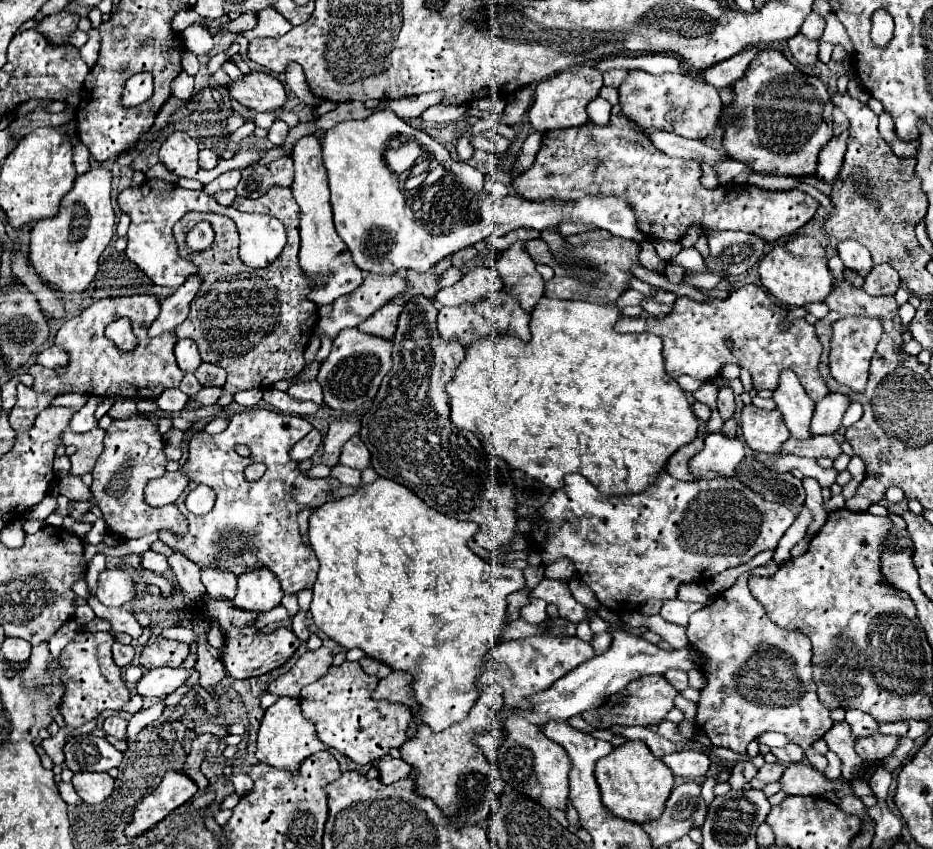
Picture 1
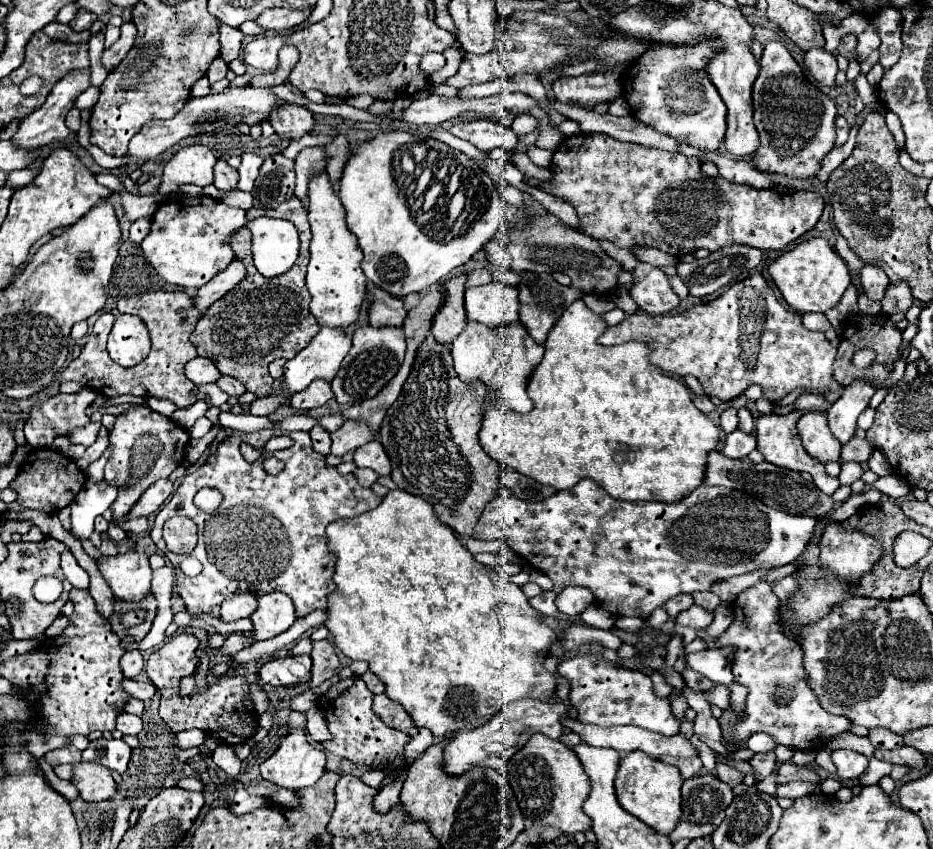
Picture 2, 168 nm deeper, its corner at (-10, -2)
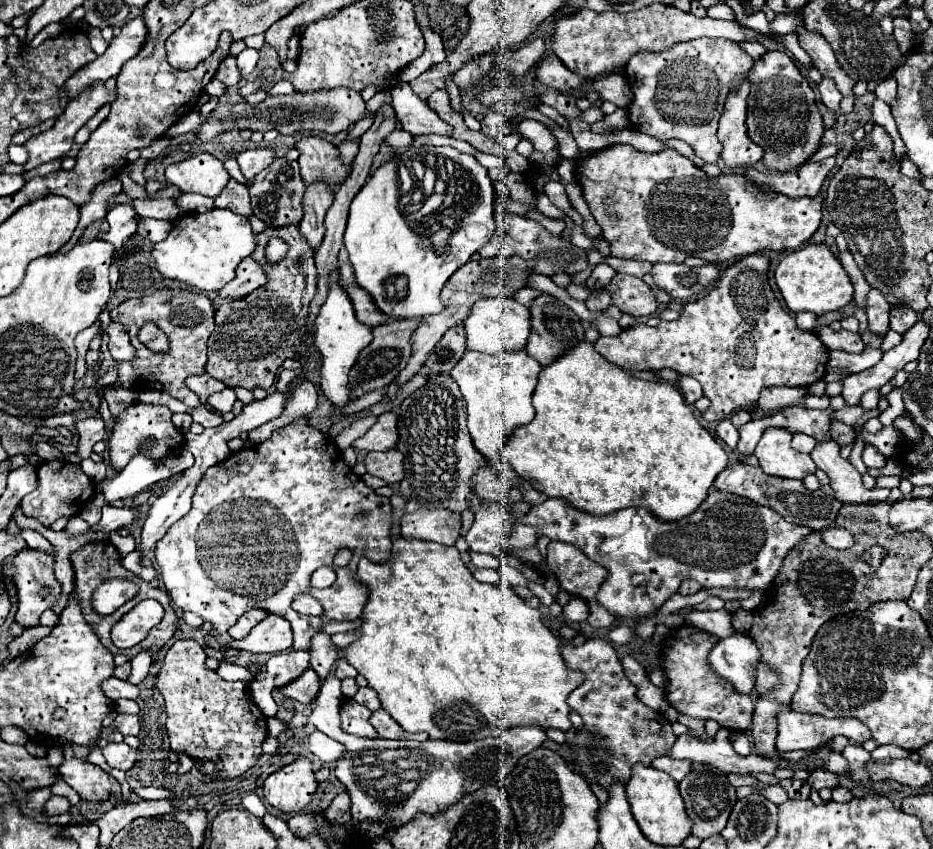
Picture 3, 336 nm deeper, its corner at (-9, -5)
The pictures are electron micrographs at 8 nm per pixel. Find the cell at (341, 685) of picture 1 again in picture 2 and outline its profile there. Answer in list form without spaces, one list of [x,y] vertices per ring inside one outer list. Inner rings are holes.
[[[358,675],[340,679],[338,683],[334,683],[320,697],[320,707],[324,709],[324,717],[326,717],[332,739],[318,743],[318,747],[326,749],[338,757],[350,759],[356,765],[384,767],[384,765],[392,763],[392,759],[396,759],[404,751],[406,743],[410,741],[410,735],[388,727],[372,711],[372,699],[374,699],[374,693],[366,687],[366,683]]]

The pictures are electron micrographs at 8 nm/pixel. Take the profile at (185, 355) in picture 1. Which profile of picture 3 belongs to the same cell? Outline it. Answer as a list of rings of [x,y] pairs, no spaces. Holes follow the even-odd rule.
[[[201,374],[201,376],[191,376],[187,378],[187,386],[201,398],[201,402],[207,400],[207,396],[215,394],[215,392],[221,392],[225,386],[223,382],[211,378],[209,374]]]

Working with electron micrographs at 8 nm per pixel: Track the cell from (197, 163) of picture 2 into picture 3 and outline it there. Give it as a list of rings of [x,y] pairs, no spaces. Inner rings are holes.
[[[199,154],[179,164],[171,164],[165,176],[167,184],[177,186],[181,192],[195,192],[209,198],[217,198],[229,182],[223,162],[211,154]]]

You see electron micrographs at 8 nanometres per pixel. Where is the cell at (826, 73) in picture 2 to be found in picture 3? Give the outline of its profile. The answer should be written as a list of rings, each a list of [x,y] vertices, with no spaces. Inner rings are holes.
[[[823,78],[823,82],[819,84],[819,92],[821,92],[821,102],[831,112],[839,112],[839,102],[843,96],[839,94],[839,90],[835,90],[835,82],[829,82],[829,78]]]

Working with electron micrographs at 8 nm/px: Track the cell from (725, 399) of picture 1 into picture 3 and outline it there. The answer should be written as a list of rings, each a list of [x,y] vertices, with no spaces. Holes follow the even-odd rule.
[[[725,418],[725,420],[721,420],[721,422],[717,424],[717,436],[719,436],[731,450],[735,450],[737,442],[739,442],[739,430],[731,424],[729,418]]]

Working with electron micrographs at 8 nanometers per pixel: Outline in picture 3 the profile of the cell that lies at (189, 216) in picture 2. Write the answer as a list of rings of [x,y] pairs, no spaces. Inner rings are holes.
[[[211,210],[211,212],[205,212],[205,214],[187,214],[179,220],[173,222],[173,230],[169,232],[169,236],[155,244],[153,248],[153,258],[157,262],[157,270],[165,276],[165,278],[171,278],[171,280],[181,280],[185,282],[187,286],[193,286],[201,292],[217,292],[221,290],[227,282],[231,282],[235,278],[235,268],[237,264],[251,256],[253,250],[255,250],[255,236],[253,236],[253,230],[251,230],[251,224],[247,218],[239,218],[239,214],[231,212],[231,210]]]

